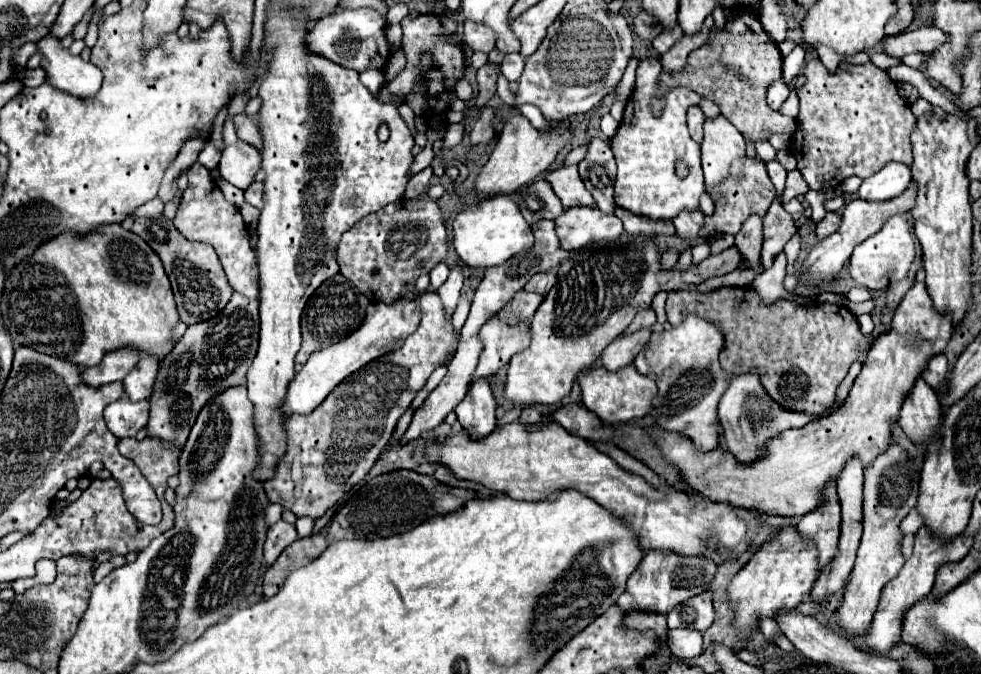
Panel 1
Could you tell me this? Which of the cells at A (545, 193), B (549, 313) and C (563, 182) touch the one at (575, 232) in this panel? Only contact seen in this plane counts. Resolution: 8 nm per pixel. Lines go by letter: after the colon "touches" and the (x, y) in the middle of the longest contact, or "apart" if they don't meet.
A: touches (560, 214)
B: touches (596, 243)
C: touches (580, 206)

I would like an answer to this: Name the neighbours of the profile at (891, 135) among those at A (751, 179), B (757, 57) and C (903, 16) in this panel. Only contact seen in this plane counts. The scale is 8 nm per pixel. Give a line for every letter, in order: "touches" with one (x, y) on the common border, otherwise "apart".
A: apart
B: touches (795, 126)
C: apart

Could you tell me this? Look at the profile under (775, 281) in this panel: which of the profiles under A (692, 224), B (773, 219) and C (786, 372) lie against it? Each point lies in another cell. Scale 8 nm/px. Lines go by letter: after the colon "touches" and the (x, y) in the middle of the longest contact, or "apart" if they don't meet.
A: apart
B: touches (774, 259)
C: touches (779, 298)

